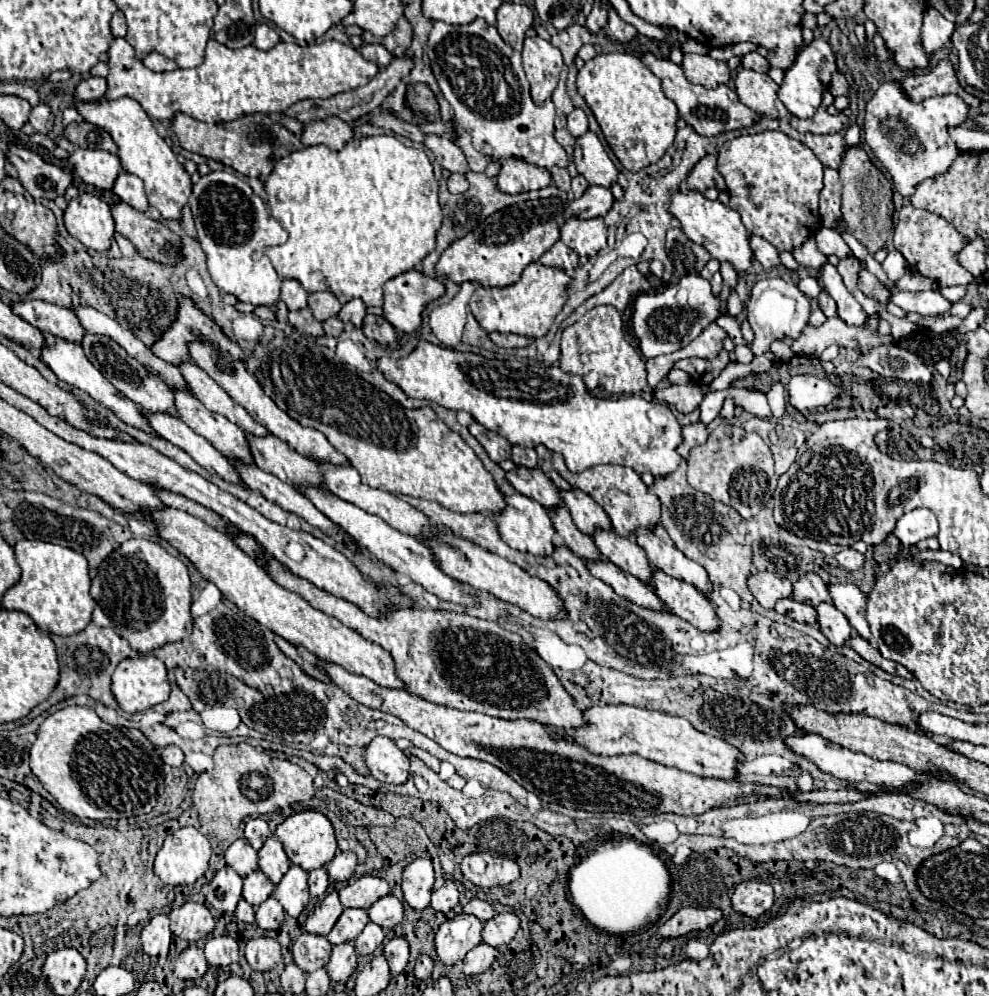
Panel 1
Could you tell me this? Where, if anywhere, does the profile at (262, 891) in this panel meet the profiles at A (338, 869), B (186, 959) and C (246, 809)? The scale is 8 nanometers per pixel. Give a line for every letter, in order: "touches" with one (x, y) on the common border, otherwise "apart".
A: apart
B: apart
C: apart

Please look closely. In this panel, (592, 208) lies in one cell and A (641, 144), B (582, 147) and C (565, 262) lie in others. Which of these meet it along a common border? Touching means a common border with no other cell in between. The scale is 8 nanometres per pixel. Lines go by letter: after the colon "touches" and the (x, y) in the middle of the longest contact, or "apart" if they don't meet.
A: apart
B: touches (601, 186)
C: touches (547, 250)

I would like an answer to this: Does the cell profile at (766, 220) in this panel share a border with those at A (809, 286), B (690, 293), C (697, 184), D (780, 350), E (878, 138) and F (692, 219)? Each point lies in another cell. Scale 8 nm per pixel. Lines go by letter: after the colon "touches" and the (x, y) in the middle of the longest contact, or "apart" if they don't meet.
A: apart
B: apart
C: touches (718, 170)
D: apart
E: apart
F: touches (740, 218)

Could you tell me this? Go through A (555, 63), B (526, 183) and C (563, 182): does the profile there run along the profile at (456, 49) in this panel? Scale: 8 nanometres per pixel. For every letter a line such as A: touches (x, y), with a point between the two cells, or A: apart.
A: touches (529, 83)
B: touches (526, 162)
C: touches (557, 166)

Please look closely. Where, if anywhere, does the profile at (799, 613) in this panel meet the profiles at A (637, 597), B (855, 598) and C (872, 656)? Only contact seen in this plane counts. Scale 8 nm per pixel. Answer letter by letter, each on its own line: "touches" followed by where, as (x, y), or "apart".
A: apart
B: apart
C: apart

